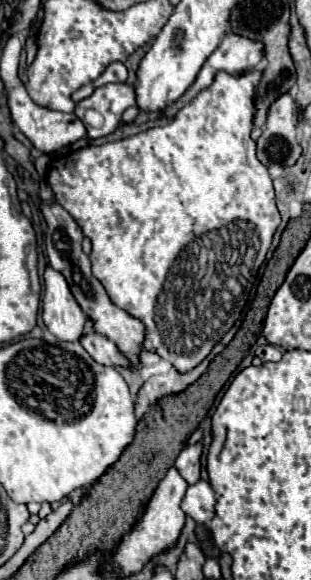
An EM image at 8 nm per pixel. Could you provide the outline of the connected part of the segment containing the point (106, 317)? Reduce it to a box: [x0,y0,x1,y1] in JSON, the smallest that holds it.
[39,182,145,366]

